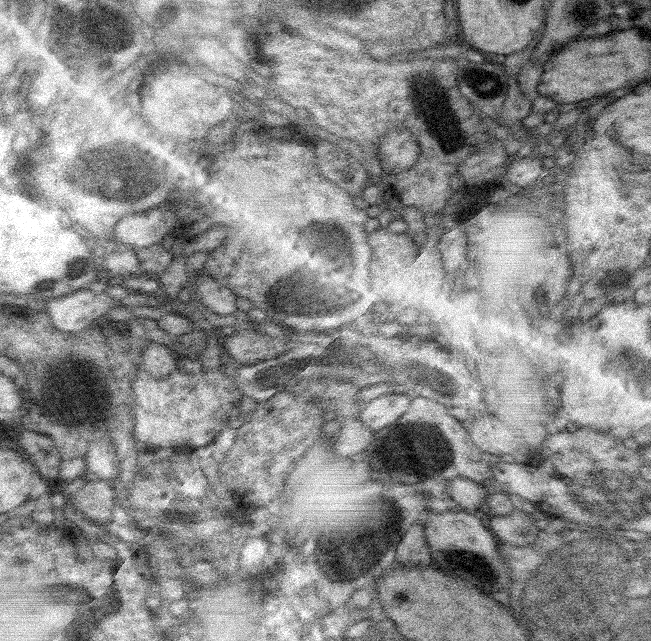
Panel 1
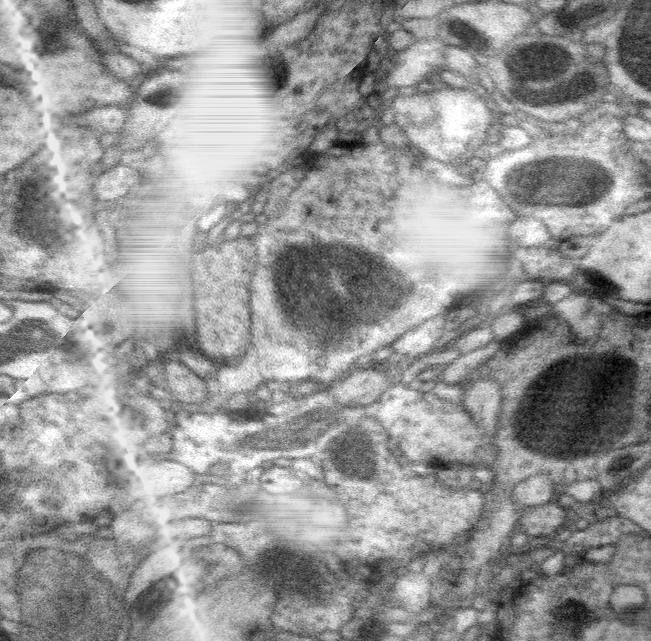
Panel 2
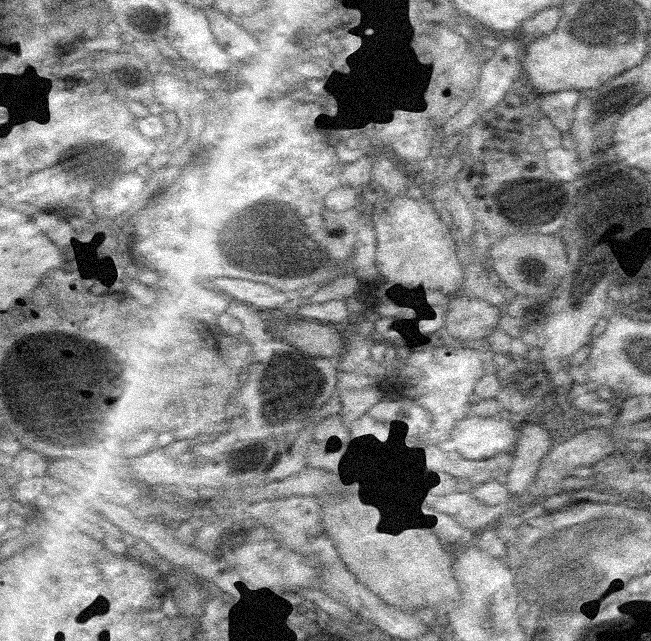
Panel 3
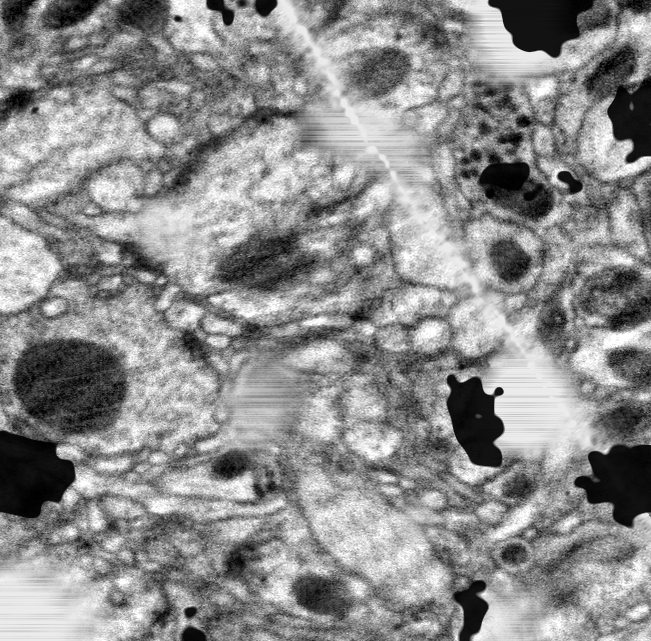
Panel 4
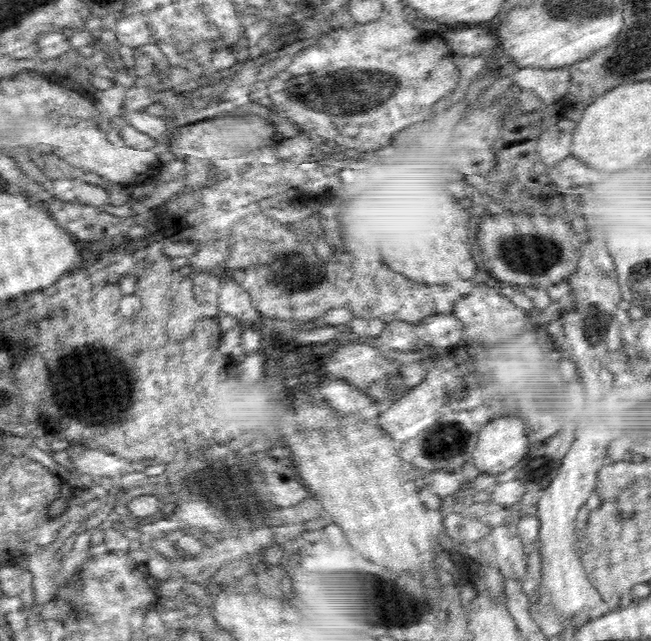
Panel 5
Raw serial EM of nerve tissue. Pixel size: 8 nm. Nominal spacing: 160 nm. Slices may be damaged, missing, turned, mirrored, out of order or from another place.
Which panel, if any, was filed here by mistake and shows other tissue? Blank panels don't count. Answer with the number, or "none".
none

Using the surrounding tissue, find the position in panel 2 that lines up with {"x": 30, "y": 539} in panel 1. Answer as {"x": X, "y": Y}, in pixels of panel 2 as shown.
{"x": 614, "y": 557}

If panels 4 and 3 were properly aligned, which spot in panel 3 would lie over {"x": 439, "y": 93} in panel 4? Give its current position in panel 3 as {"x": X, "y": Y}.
{"x": 459, "y": 102}

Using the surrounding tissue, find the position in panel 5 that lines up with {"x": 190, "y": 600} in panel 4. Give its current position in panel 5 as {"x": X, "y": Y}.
{"x": 203, "y": 588}

